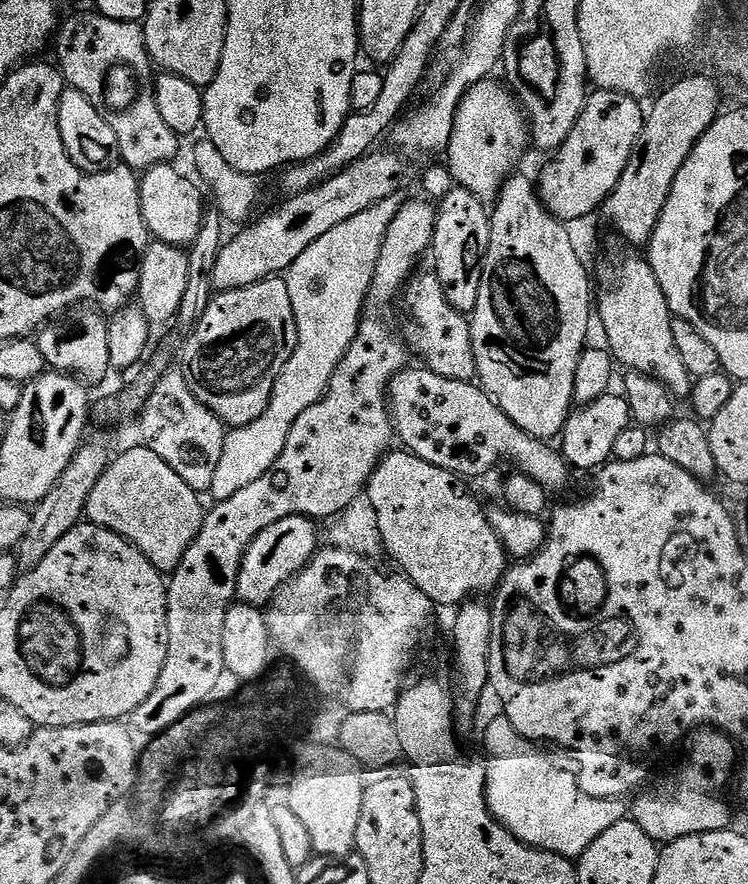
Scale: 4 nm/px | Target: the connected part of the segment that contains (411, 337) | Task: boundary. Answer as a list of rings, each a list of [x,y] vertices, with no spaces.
[[[421,271],[413,275],[408,281],[403,293],[402,304],[408,307],[408,336],[406,332],[406,343],[413,357],[421,356],[423,367],[430,372],[437,372],[446,378],[455,380],[476,380],[476,363],[474,362],[474,346],[472,345],[472,322],[471,319],[460,309],[455,308],[446,298],[442,282],[438,279],[435,271]]]

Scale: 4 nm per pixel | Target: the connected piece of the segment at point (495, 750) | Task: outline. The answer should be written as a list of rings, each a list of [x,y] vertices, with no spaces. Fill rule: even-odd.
[[[500,714],[497,720],[488,724],[488,752],[487,766],[488,777],[484,789],[488,794],[488,808],[493,816],[504,827],[510,829],[520,841],[531,848],[542,848],[546,852],[553,852],[559,856],[579,858],[583,852],[610,826],[629,815],[629,805],[620,798],[594,797],[584,792],[577,769],[572,768],[556,752],[551,752],[551,747],[541,746],[531,739],[525,738],[513,728],[508,717]]]

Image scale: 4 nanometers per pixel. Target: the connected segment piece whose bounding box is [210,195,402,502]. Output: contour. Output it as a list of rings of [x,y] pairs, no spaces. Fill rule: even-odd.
[[[394,195],[370,206],[370,210],[362,210],[362,214],[354,214],[354,218],[346,218],[342,226],[334,226],[330,234],[322,234],[318,242],[306,246],[302,258],[288,267],[286,279],[290,306],[294,306],[298,342],[290,362],[286,362],[276,380],[268,408],[262,410],[254,422],[227,433],[210,489],[213,501],[234,498],[234,494],[250,486],[250,482],[258,482],[258,478],[278,462],[278,454],[282,454],[294,422],[324,397],[330,378],[334,378],[334,370],[338,370],[360,329],[360,316],[374,282],[378,254],[382,254],[386,230],[390,230],[390,222],[394,222],[401,203],[401,197]]]

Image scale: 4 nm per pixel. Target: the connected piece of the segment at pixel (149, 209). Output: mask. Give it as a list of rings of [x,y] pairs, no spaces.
[[[171,163],[159,164],[139,177],[142,214],[149,233],[159,243],[190,246],[198,238],[198,230],[206,215],[205,193],[195,179],[187,180],[178,169],[172,167],[176,166]]]

